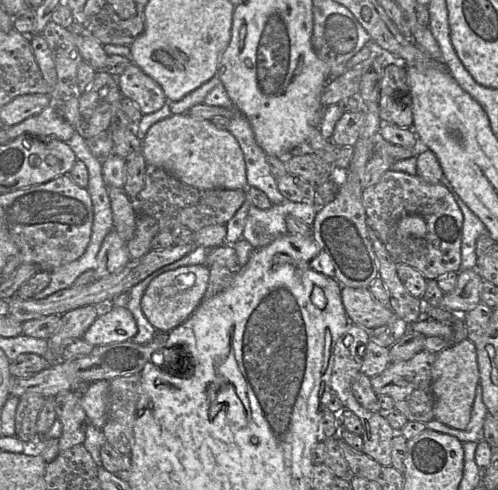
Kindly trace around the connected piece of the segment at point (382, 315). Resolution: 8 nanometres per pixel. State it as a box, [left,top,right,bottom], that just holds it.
[341,287,394,331]

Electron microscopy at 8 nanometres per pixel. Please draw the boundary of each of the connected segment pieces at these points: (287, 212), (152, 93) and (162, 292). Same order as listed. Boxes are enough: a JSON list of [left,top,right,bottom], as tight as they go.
[[242,199,317,249],[117,63,167,114],[142,264,210,333]]

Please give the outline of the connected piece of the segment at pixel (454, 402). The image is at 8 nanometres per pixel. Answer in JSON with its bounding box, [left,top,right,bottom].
[432,339,480,429]

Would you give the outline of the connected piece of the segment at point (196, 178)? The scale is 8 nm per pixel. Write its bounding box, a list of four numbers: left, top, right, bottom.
[142,113,249,189]

